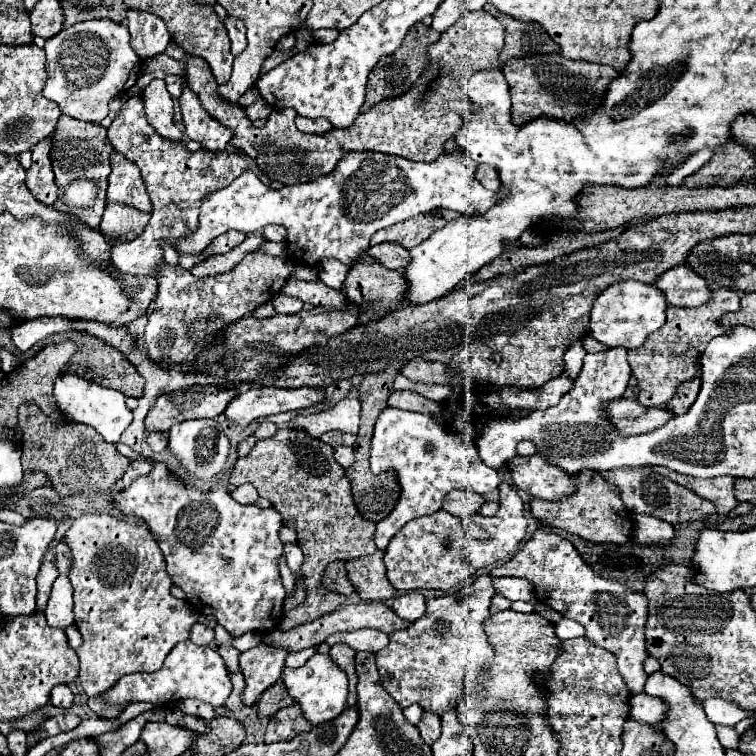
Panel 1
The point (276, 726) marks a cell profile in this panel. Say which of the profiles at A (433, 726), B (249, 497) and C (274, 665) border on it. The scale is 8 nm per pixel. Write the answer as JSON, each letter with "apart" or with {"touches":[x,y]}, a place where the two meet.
{"A":"apart","B":"apart","C":"apart"}

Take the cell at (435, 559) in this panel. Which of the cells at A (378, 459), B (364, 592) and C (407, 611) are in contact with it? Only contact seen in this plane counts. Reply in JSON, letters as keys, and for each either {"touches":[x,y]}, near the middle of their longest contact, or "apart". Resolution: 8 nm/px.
{"A":{"touches":[407,524]},"B":{"touches":[386,575]},"C":{"touches":[408,590]}}

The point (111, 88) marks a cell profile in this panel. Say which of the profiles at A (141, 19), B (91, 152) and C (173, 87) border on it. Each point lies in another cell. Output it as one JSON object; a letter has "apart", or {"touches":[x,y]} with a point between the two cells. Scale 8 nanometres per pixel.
{"A":{"touches":[130,45]},"B":{"touches":[79,119]},"C":"apart"}

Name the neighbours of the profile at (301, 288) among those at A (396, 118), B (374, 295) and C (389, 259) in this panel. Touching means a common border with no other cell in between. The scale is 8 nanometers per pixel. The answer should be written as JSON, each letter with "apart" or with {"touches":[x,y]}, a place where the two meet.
{"A":"apart","B":{"touches":[344,294]},"C":"apart"}

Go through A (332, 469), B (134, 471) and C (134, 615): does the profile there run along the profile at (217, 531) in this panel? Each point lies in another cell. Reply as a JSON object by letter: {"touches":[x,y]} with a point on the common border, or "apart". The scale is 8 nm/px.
{"A":{"touches":[279,514]},"B":{"touches":[138,477]},"C":{"touches":[161,551]}}

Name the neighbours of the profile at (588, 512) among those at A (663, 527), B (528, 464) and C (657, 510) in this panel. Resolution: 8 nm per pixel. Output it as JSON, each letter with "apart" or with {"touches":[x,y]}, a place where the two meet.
{"A":{"touches":[633,528]},"B":{"touches":[560,497]},"C":{"touches":[617,493]}}

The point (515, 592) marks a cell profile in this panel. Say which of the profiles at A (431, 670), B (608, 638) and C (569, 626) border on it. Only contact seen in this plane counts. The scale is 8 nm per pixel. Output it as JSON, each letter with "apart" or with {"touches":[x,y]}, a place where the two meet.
{"A":{"touches":[492,584]},"B":{"touches":[521,577]},"C":"apart"}

